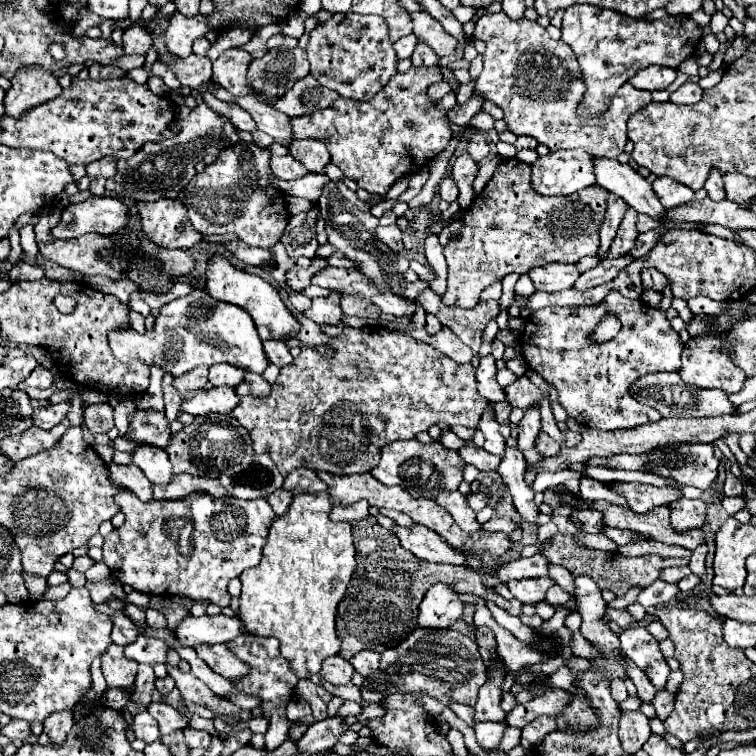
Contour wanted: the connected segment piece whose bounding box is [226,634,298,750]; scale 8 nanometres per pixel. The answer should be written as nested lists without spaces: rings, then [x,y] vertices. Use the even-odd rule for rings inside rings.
[[[240,636],[236,640],[230,640],[228,650],[240,658],[244,664],[250,666],[250,672],[246,676],[242,676],[240,680],[232,682],[234,688],[242,694],[250,694],[250,696],[258,696],[260,698],[260,710],[264,714],[264,718],[268,720],[268,730],[266,730],[266,750],[274,750],[284,742],[284,736],[288,734],[288,728],[292,726],[292,722],[286,718],[284,708],[286,704],[292,700],[294,696],[294,688],[298,684],[298,676],[294,674],[294,670],[290,668],[290,662],[280,654],[278,648],[278,640],[276,638],[262,638],[262,636]]]

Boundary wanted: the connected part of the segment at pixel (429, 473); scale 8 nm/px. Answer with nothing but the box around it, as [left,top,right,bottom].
[372,438,466,498]

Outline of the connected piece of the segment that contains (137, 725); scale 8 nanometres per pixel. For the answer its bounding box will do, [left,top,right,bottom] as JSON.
[132,712,160,744]

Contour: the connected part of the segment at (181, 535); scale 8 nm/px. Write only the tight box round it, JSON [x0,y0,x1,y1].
[102,489,274,608]

